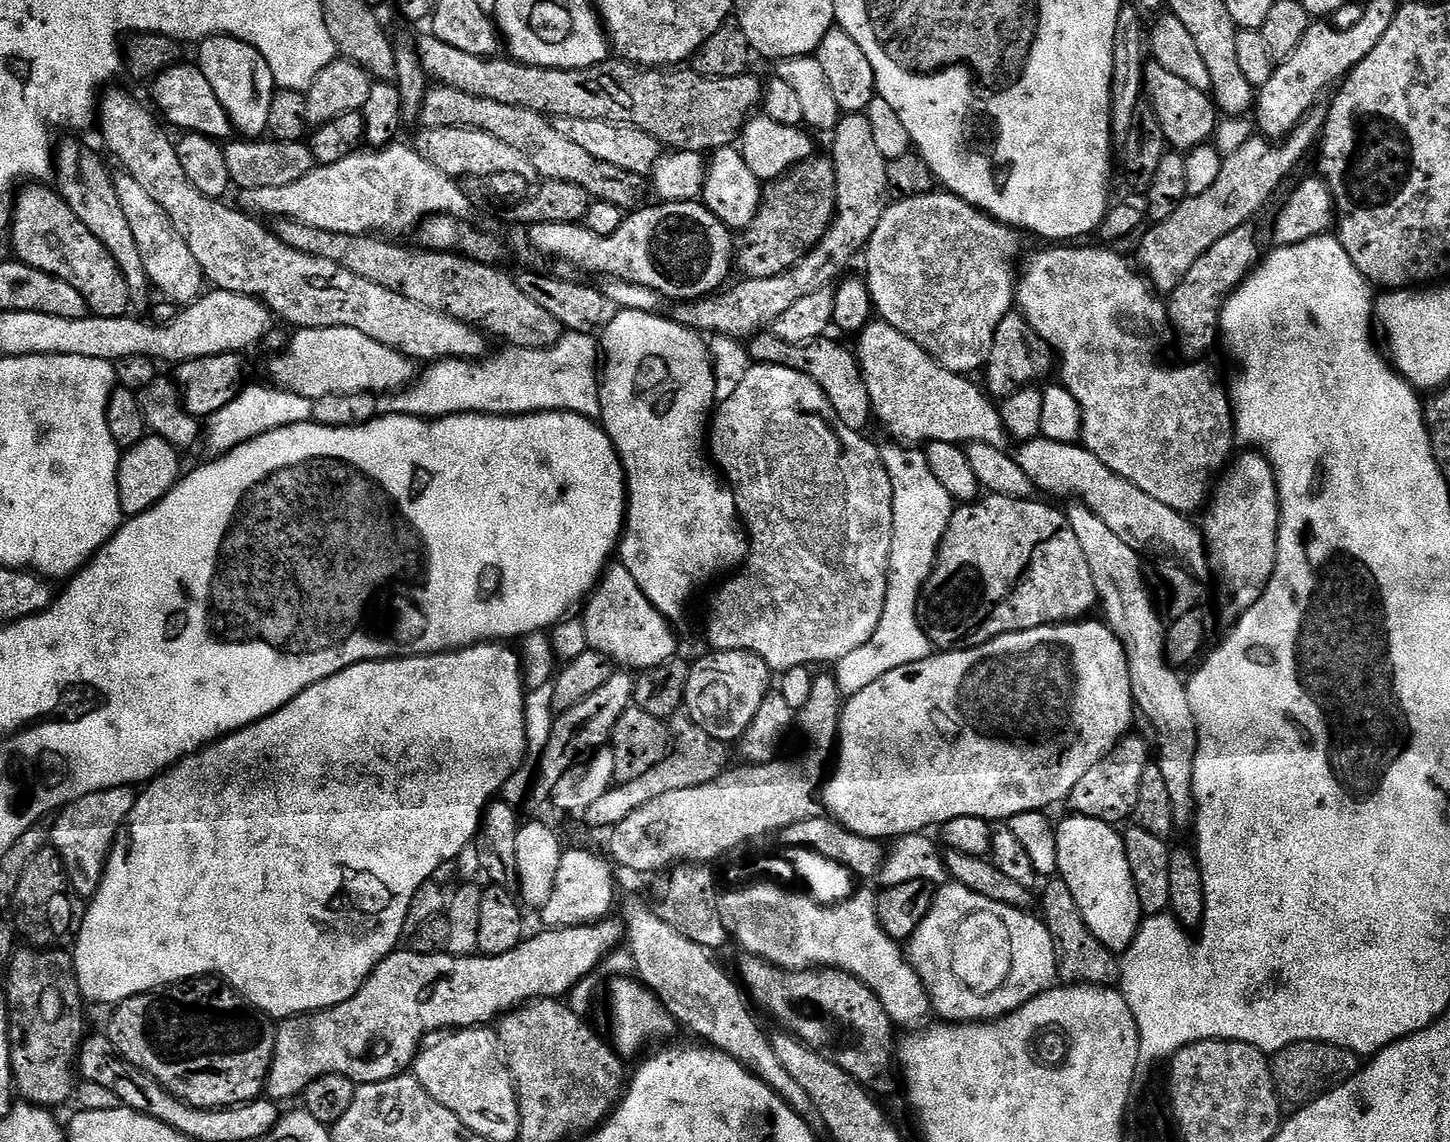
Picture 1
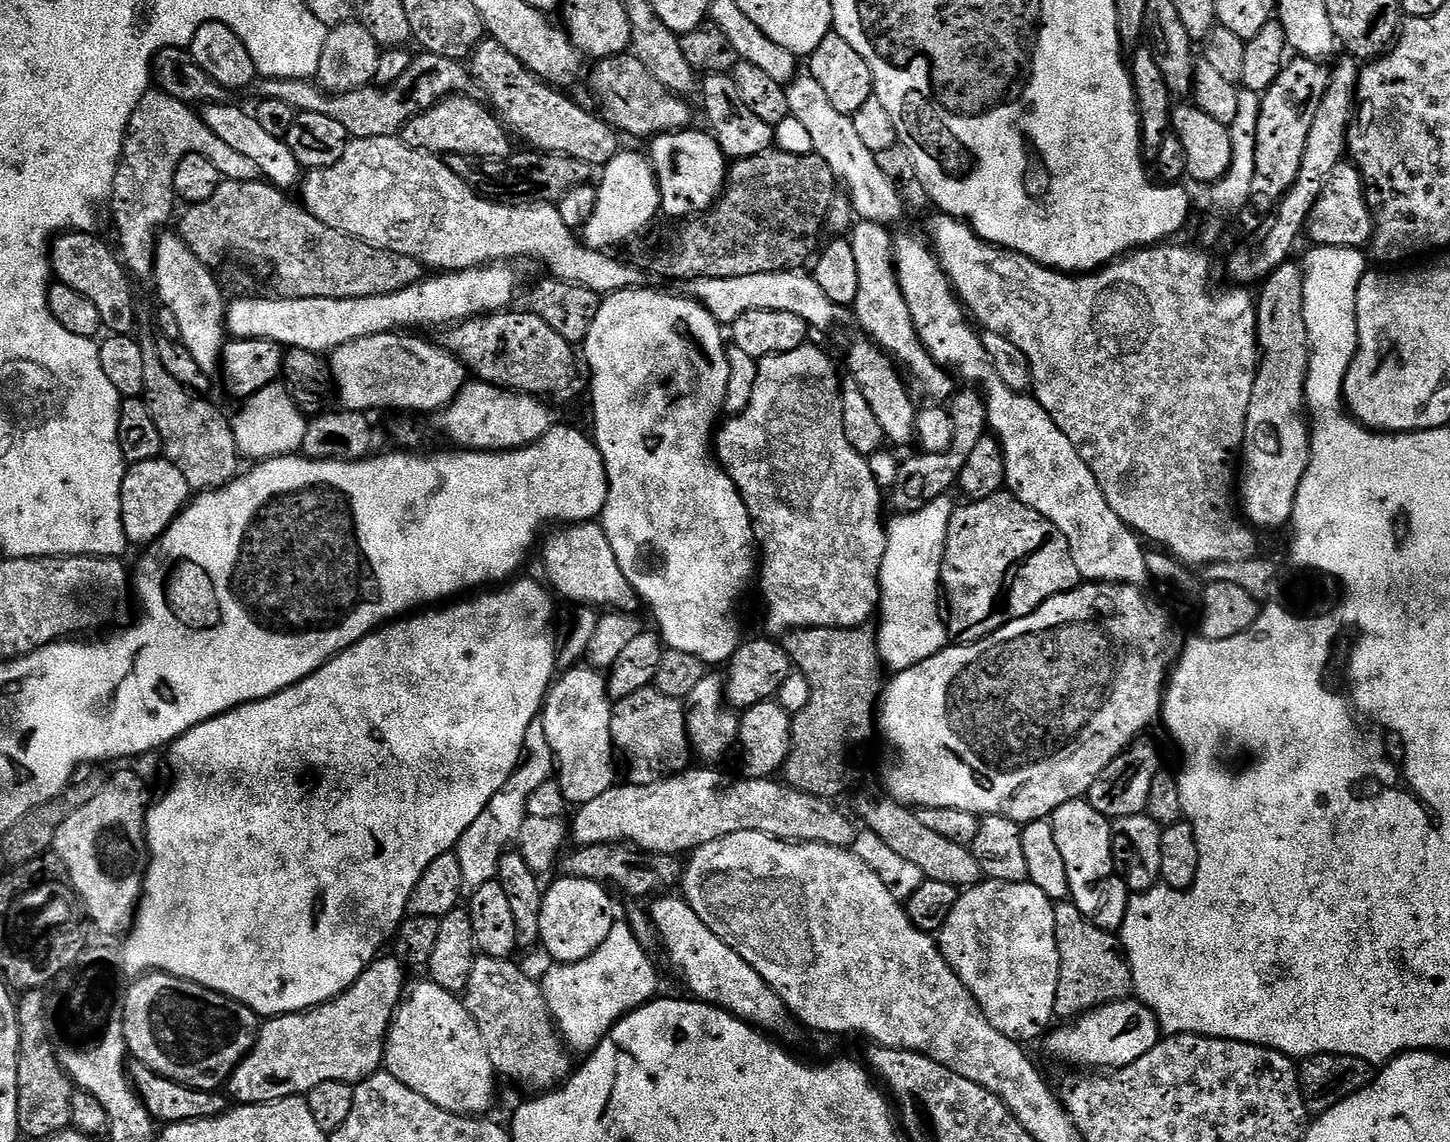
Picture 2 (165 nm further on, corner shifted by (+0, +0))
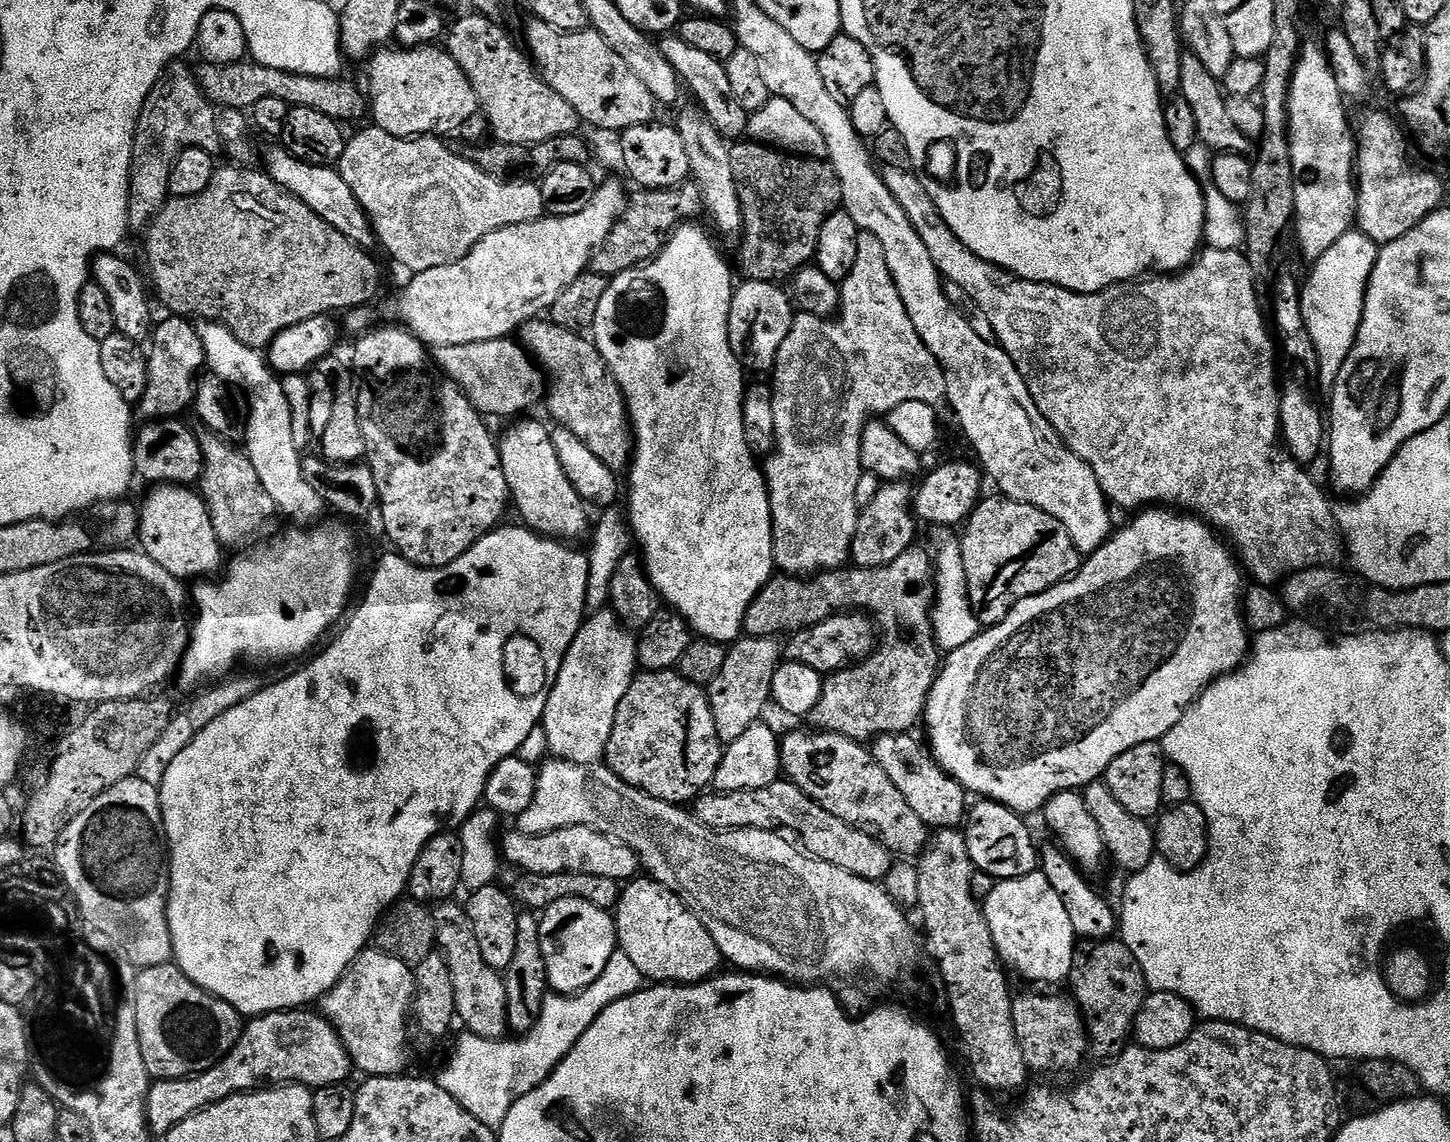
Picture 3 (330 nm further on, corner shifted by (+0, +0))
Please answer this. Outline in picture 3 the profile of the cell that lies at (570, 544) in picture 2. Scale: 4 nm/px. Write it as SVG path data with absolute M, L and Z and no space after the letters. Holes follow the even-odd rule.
M521 419L519 422L521 424L516 424L504 437L499 437L498 447L500 450L500 469L502 474L506 474L506 484L508 486L508 494L511 500L511 503L514 505L514 512L521 516L523 523L527 527L531 528L534 532L539 532L541 536L548 537L549 540L558 540L561 542L576 542L572 540L580 540L589 535L590 532L590 520L588 524L588 511L590 511L589 505L582 499L582 497L576 493L574 486L570 482L570 478L566 478L566 470L562 470L562 462L558 462L558 450L554 450L554 442L552 441L552 432L550 428L547 428L544 424L539 424L536 420L524 420Z

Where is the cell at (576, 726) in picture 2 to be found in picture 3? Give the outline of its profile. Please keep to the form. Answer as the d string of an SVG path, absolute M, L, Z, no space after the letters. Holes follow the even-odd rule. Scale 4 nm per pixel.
M611 610L593 612L590 619L581 624L574 642L570 642L570 650L550 690L542 721L549 753L555 759L571 764L598 764L605 759L604 751L610 742L610 730L614 730L614 714L618 714L618 702L622 702L626 690L630 690L633 676L638 672L636 641L637 637L621 625Z

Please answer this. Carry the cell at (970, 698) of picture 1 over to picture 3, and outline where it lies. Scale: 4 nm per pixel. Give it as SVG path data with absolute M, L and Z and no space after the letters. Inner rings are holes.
M1152 506L1133 516L1136 517L1132 525L1121 532L1120 529L1113 531L1103 548L1091 553L1074 575L1042 594L1018 601L1004 620L985 627L970 642L966 642L966 646L947 653L929 691L922 724L928 727L926 744L932 759L969 793L977 792L977 797L1004 804L1011 812L1039 813L1051 796L1083 790L1086 785L1097 783L1118 754L1126 754L1126 750L1139 744L1163 741L1165 734L1182 718L1184 709L1208 685L1245 663L1250 652L1250 632L1242 615L1245 577L1229 545L1209 525L1192 514L1177 514Z

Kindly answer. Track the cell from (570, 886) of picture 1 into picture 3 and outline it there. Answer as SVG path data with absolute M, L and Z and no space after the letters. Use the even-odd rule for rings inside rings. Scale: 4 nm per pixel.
M566 898L543 909L540 921L542 958L546 962L548 987L564 997L576 996L601 978L616 951L616 921L611 911L585 900Z

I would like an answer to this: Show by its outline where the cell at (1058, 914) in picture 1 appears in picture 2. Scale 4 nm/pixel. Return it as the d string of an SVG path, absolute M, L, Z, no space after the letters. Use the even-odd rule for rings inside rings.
M1071 899L1061 900L1054 907L1054 938L1060 955L1054 1010L1061 1021L1075 1021L1076 1017L1091 1012L1093 1008L1113 1004L1115 1000L1126 1000L1133 995L1132 968L1119 939L1105 928L1094 926L1094 922L1087 920Z

